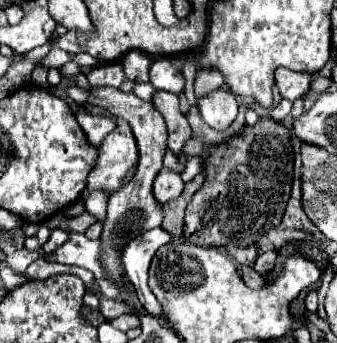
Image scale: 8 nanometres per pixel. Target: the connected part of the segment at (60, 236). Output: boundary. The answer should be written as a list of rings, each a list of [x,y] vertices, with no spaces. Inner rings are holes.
[[[56,229],[56,231],[52,231],[52,235],[50,235],[50,239],[42,245],[42,249],[48,253],[48,251],[54,251],[56,247],[60,247],[64,241],[68,241],[68,231],[60,231],[60,229]]]

